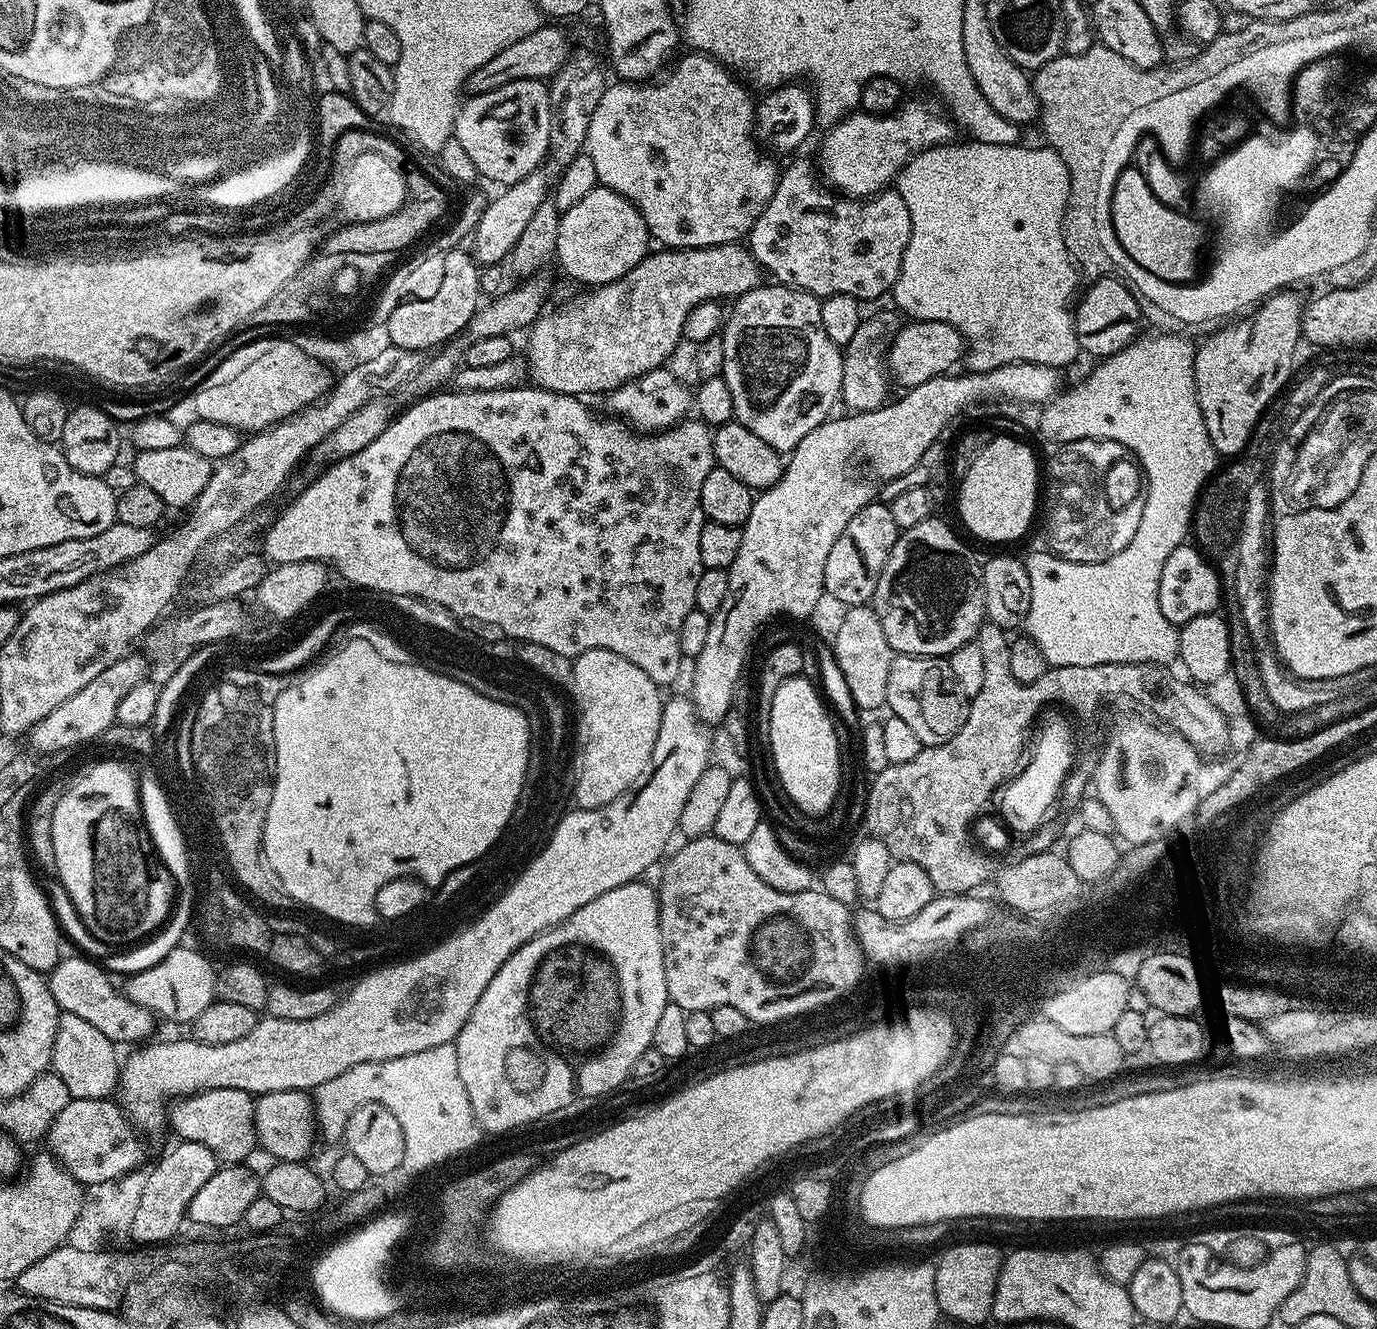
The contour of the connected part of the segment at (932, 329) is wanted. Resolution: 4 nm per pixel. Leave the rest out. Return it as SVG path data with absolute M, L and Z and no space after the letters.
M912 320L901 327L888 347L888 370L891 379L907 390L930 382L935 376L951 373L955 369L952 367L961 363L965 352L965 339L954 326L933 320Z

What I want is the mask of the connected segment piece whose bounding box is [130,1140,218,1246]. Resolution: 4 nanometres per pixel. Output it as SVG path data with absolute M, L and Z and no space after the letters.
M189 1140L176 1142L152 1169L147 1169L142 1200L130 1231L131 1238L140 1244L165 1245L168 1242L166 1240L186 1224L188 1207L190 1202L194 1202L194 1194L198 1194L198 1190L202 1190L202 1186L206 1186L206 1182L214 1178L217 1167L216 1155L206 1150L206 1146Z

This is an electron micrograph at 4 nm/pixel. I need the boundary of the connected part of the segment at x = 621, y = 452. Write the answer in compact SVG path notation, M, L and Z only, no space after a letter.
M535 386L485 392L448 391L440 390L420 398L401 416L399 413L386 430L366 446L366 450L358 450L358 454L323 469L320 477L309 488L302 489L300 497L269 526L264 536L263 555L275 561L322 556L336 572L344 569L348 576L361 584L437 603L457 618L493 624L513 641L537 643L571 658L581 656L586 650L614 650L614 654L622 654L626 662L634 662L634 666L656 684L667 686L674 683L680 676L680 663L686 660L680 653L678 634L686 614L696 606L694 593L698 591L698 578L702 578L705 569L698 546L706 522L700 499L706 474L717 467L712 445L713 429L699 418L685 418L663 432L641 434L619 418L596 417L579 396L567 396Z

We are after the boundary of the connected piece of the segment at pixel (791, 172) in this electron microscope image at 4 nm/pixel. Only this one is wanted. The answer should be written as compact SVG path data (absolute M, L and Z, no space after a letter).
M796 160L788 169L785 167L781 171L774 194L758 222L754 222L748 232L746 244L756 263L767 275L769 272L772 275L769 277L777 284L801 288L821 298L850 294L858 301L867 302L891 293L902 270L902 254L906 254L911 233L910 210L906 210L902 194L895 190L877 192L867 198L834 194L833 189L818 179L813 161L811 164L808 160Z

